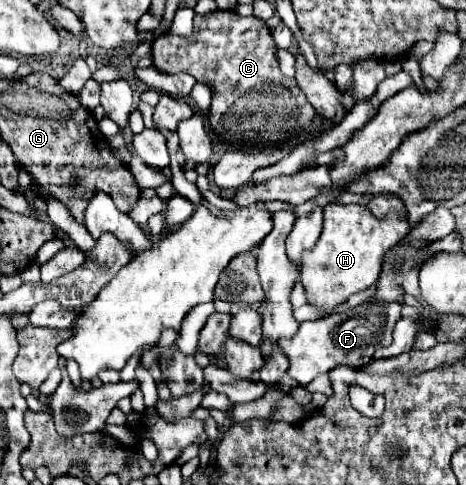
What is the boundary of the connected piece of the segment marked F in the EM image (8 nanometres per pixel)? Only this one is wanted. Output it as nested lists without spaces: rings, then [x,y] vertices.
[[[366,302],[356,306],[354,310],[340,312],[340,314],[330,314],[326,318],[318,318],[314,322],[302,322],[298,326],[298,332],[294,338],[282,338],[278,346],[282,346],[282,352],[286,354],[290,366],[288,374],[300,384],[306,386],[310,384],[318,374],[326,374],[330,368],[338,364],[346,364],[352,368],[362,368],[370,364],[372,354],[376,348],[388,346],[392,342],[392,328],[396,320],[400,318],[400,308],[402,304],[394,302]]]

